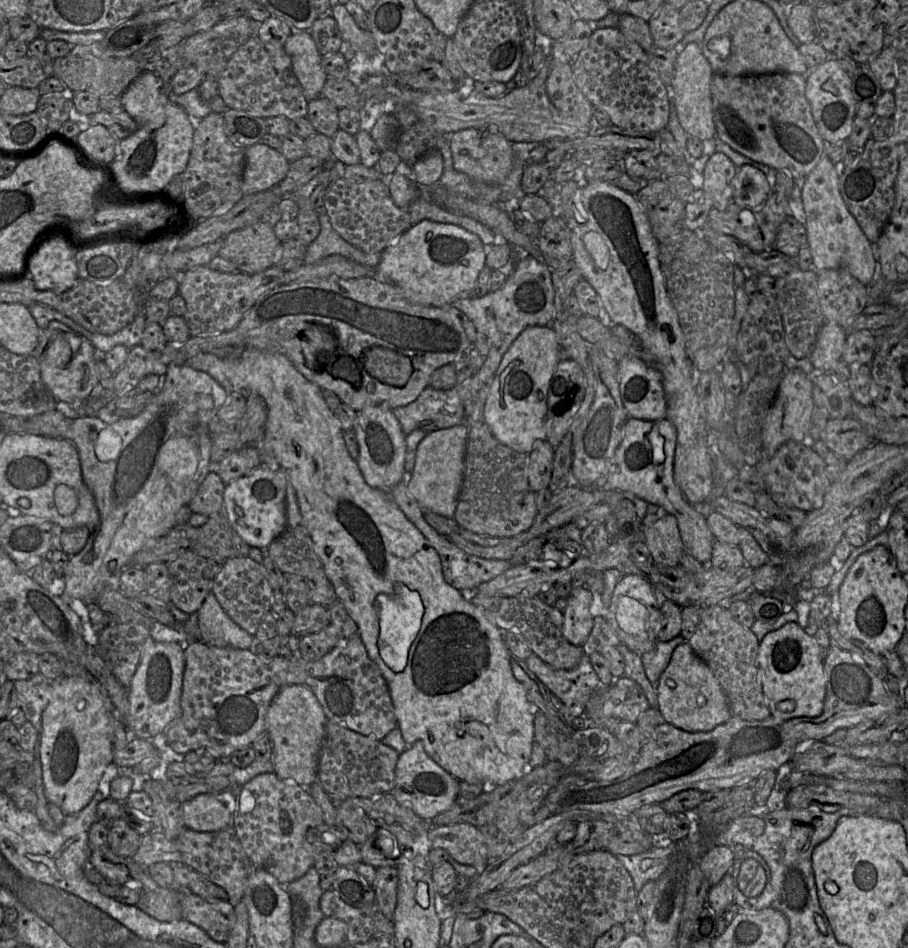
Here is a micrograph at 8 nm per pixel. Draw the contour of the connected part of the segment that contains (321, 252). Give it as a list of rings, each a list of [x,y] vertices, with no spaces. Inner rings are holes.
[[[324,207],[318,213],[318,218],[320,233],[307,247],[304,264],[312,264],[331,255],[340,255],[368,268],[377,268],[381,253],[365,253],[345,241],[333,229]]]

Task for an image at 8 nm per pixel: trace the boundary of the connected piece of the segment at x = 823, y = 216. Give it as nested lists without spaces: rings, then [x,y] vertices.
[[[824,154],[817,165],[802,181],[801,198],[806,214],[806,235],[807,245],[812,256],[812,269],[819,272],[824,269],[846,269],[863,285],[869,285],[877,268],[877,260],[874,254],[874,247],[867,239],[853,215],[849,212],[839,189],[840,178],[839,166],[834,165],[829,157]]]

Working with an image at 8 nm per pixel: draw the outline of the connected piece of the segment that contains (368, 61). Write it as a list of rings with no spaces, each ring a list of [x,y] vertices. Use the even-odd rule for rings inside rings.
[[[377,49],[373,54],[357,51],[352,60],[348,62],[346,79],[358,87],[365,78],[373,75],[391,77],[395,74],[390,73],[386,68],[384,56]]]

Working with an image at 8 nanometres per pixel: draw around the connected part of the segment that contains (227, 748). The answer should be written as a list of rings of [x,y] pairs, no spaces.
[[[357,634],[341,641],[322,658],[307,661],[301,657],[264,658],[250,649],[217,647],[202,641],[192,641],[185,649],[185,668],[180,699],[181,713],[161,737],[176,755],[184,756],[194,750],[206,750],[218,760],[229,760],[230,756],[252,743],[266,732],[266,715],[277,693],[288,685],[308,686],[317,697],[328,721],[376,740],[382,740],[397,728],[397,720],[386,680],[380,669],[369,657]]]

